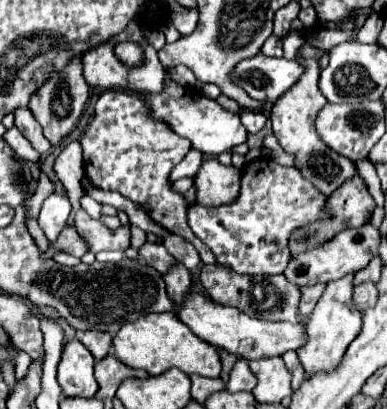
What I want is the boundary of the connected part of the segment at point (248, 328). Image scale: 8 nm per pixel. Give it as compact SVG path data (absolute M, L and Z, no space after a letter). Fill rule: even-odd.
M189 291L189 295L185 295L181 307L175 309L175 315L193 333L197 333L203 341L211 343L213 347L227 349L229 353L233 353L241 359L249 359L249 361L259 359L259 357L283 355L285 351L297 351L309 339L303 323L261 321L261 319L249 317L243 311L237 311L233 307L223 307L219 303L213 303L207 295L201 295L201 293L195 293L195 291Z

